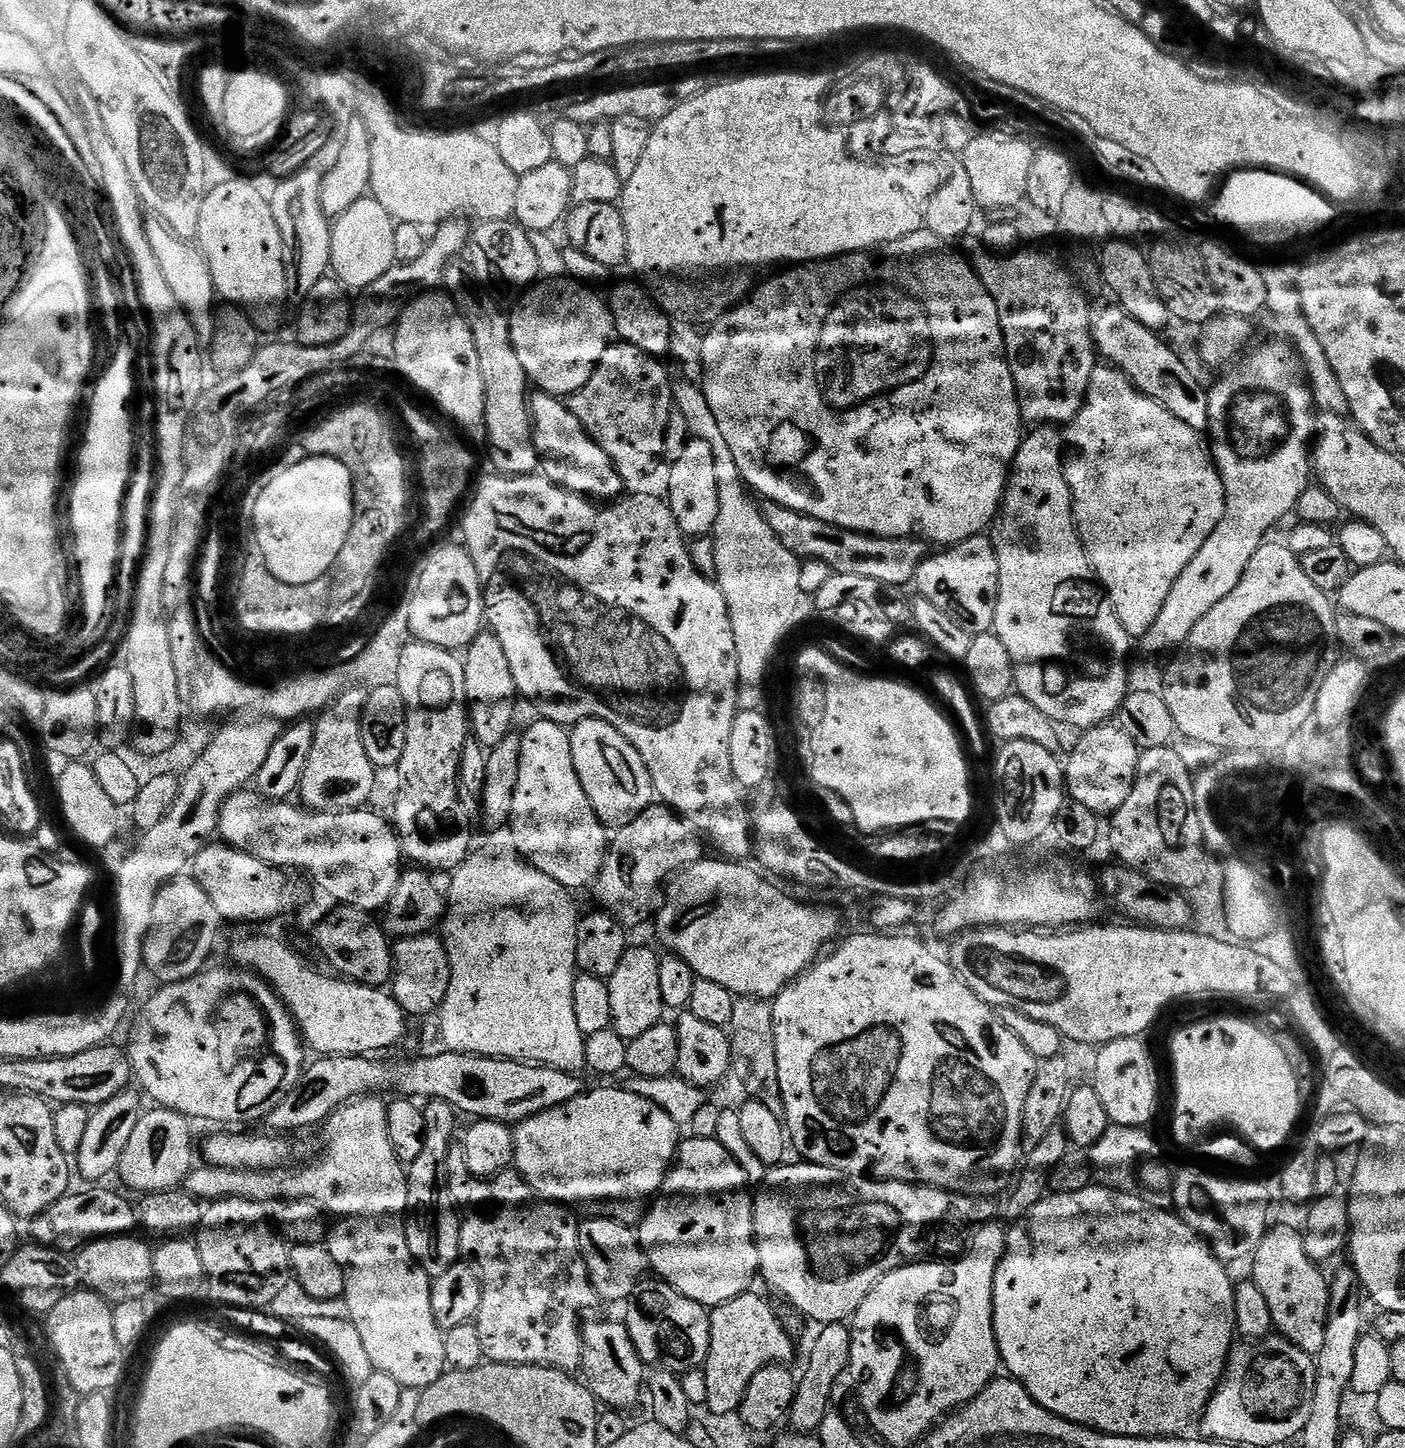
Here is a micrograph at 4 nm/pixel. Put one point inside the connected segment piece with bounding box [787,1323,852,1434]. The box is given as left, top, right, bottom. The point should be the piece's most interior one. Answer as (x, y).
(830, 1354)

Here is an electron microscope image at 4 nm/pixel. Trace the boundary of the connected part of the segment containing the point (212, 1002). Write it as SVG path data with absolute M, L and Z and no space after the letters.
M239 966L212 967L205 967L195 976L185 980L165 983L145 1002L144 1009L141 1010L140 1017L137 1018L136 1025L132 1028L132 1041L126 1044L128 1060L132 1064L132 1074L135 1083L137 1085L140 1083L156 1099L155 1103L159 1107L181 1112L182 1115L193 1121L213 1120L214 1123L220 1124L216 1126L236 1126L232 1124L252 1124L255 1120L263 1121L272 1113L274 1106L278 1106L278 1102L282 1102L282 1098L286 1098L289 1090L300 1081L300 1073L306 1067L306 1059L304 1060L306 1045L301 1037L300 1029L296 1026L296 1021L292 1018L292 1013L280 1001L280 995L263 976L257 976L255 973L249 972L249 969Z

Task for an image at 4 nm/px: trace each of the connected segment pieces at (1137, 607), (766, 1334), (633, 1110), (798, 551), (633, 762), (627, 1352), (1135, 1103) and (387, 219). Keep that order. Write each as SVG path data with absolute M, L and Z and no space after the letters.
M1097 366L1094 370L1082 410L1073 418L1072 423L1067 425L1066 444L1076 453L1073 456L1071 453L1065 459L1064 473L1072 491L1072 513L1076 519L1076 529L1080 531L1080 540L1084 543L1088 561L1092 563L1097 581L1108 594L1108 600L1112 603L1112 609L1116 611L1118 622L1122 622L1128 635L1133 638L1143 638L1150 630L1150 626L1154 626L1154 618L1158 618L1158 613L1162 611L1166 594L1170 594L1170 586L1174 586L1178 574L1182 574L1182 570L1190 566L1190 558L1194 558L1194 554L1202 550L1202 542L1206 542L1206 538L1214 534L1214 530L1220 525L1220 519L1224 516L1224 487L1220 471L1217 470L1205 441L1203 444L1200 439L1201 433L1186 426L1186 422L1178 422L1178 418L1174 418L1170 410L1158 406L1154 398L1139 392L1120 369L1111 366Z
M755 1291L743 1292L738 1298L734 1298L725 1304L719 1304L717 1308L711 1309L710 1315L710 1350L703 1366L706 1374L706 1408L716 1416L728 1418L739 1413L746 1390L750 1386L750 1378L758 1374L771 1364L787 1365L788 1359L795 1354L796 1348L792 1345L793 1333L784 1327L783 1319L763 1300L760 1296L755 1296Z
M627 1087L596 1088L593 1092L585 1090L580 1093L578 1098L574 1098L570 1102L566 1102L562 1106L554 1106L554 1110L546 1110L542 1114L534 1114L529 1120L524 1120L522 1123L515 1125L514 1168L515 1171L520 1173L520 1177L533 1188L536 1194L543 1196L546 1200L565 1206L573 1206L572 1204L593 1204L597 1208L595 1210L597 1213L632 1226L643 1217L646 1211L646 1202L651 1201L659 1193L660 1187L664 1185L664 1180L668 1176L668 1170L675 1161L676 1150L682 1143L680 1132L681 1129L674 1122L674 1118L670 1118L670 1114L666 1114L666 1110L662 1110L658 1106L654 1106L654 1102L650 1102L646 1098L628 1091Z
M765 503L762 511L766 526L778 534L778 542L782 542L790 554L794 554L801 562L826 562L826 566L830 566L833 572L858 574L858 578L874 578L889 586L911 585L915 581L918 566L926 555L925 541L919 538L869 536L867 532L851 532L777 504Z
M583 720L571 729L570 735L578 782L582 782L590 806L594 806L594 814L598 814L605 828L615 830L634 822L642 810L654 803L652 779L646 770L646 762L642 762L638 750L634 750L614 726L601 720Z
M619 1319L592 1320L583 1325L584 1349L580 1359L583 1383L601 1405L612 1410L632 1408L646 1388L646 1365L638 1354L628 1333L628 1327Z
M1131 1036L1103 1045L1096 1056L1096 1069L1091 1083L1102 1098L1109 1121L1118 1126L1148 1128L1156 1116L1156 1103L1160 1100L1160 1080L1156 1077L1156 1064L1148 1053L1143 1039Z
M365 198L354 202L350 210L335 217L332 224L332 267L331 275L344 285L345 289L361 290L370 286L396 266L394 254L394 230L397 221L382 207L382 202Z

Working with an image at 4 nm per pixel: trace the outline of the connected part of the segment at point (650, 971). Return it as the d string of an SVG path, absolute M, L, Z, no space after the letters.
M629 947L627 954L618 962L618 970L607 979L610 990L610 1014L612 1028L626 1040L638 1038L638 1034L646 1034L650 1026L661 1023L665 1019L666 1009L662 1002L662 990L658 979L660 956L648 948Z

